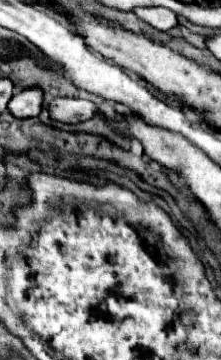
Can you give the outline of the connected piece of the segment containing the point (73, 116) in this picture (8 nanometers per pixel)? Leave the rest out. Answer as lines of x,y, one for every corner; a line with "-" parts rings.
54,99
48,109
52,119
64,123
80,123
98,115
98,105
88,99

